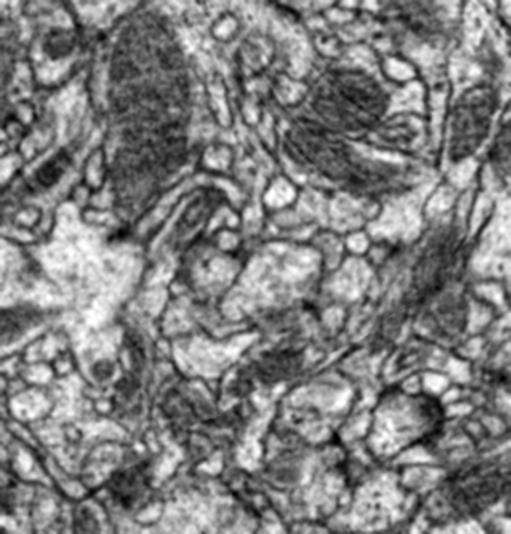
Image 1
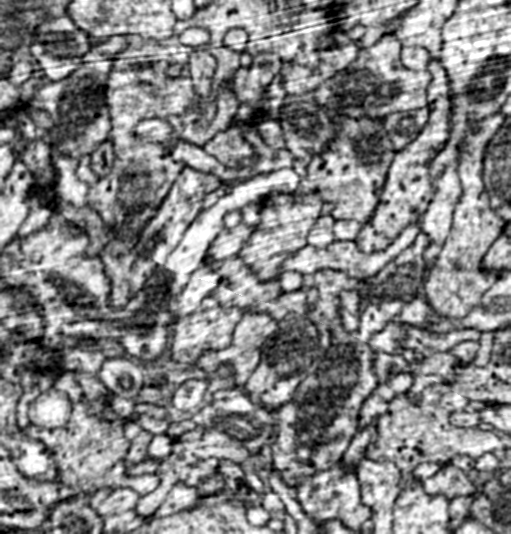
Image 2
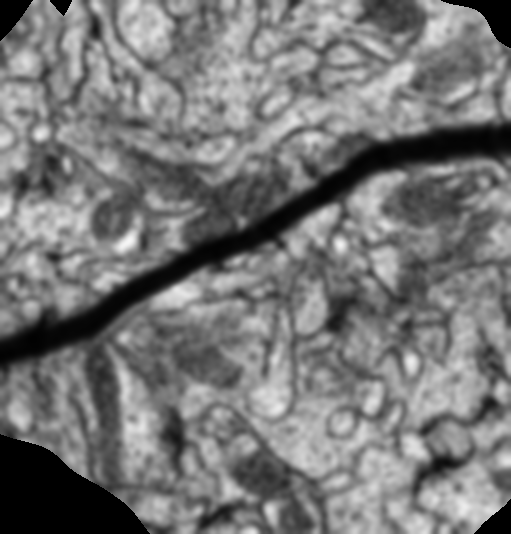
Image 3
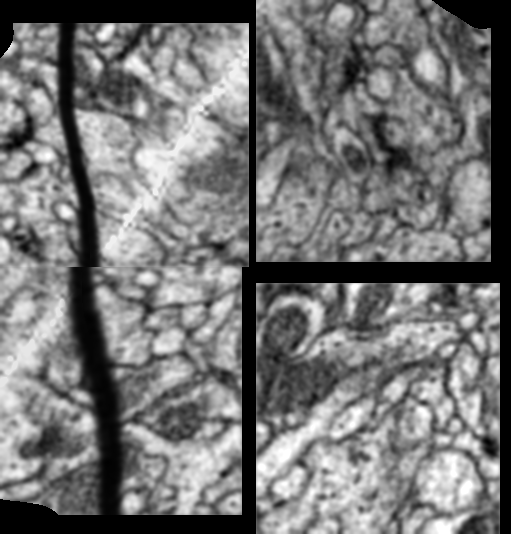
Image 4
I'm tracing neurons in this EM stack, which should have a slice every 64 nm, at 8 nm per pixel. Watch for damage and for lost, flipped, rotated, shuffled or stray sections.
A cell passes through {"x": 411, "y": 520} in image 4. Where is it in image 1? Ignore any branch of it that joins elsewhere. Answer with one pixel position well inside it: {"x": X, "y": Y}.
{"x": 417, "y": 527}

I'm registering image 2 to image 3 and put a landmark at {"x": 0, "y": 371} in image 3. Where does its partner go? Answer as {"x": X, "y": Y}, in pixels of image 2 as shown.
{"x": 21, "y": 374}

